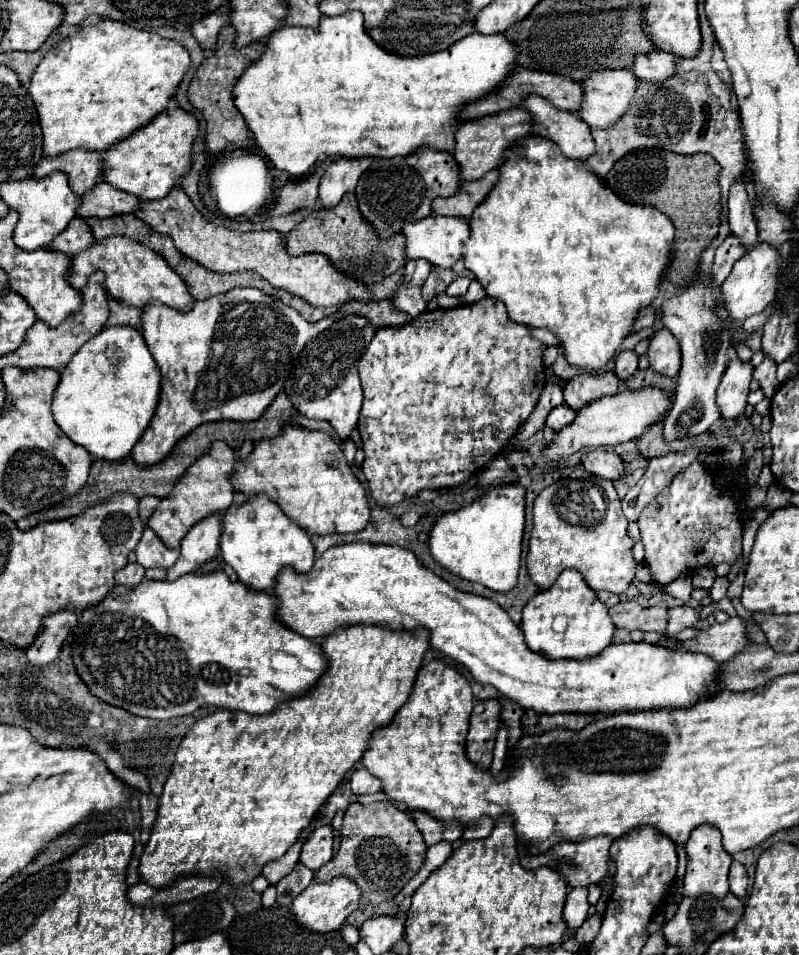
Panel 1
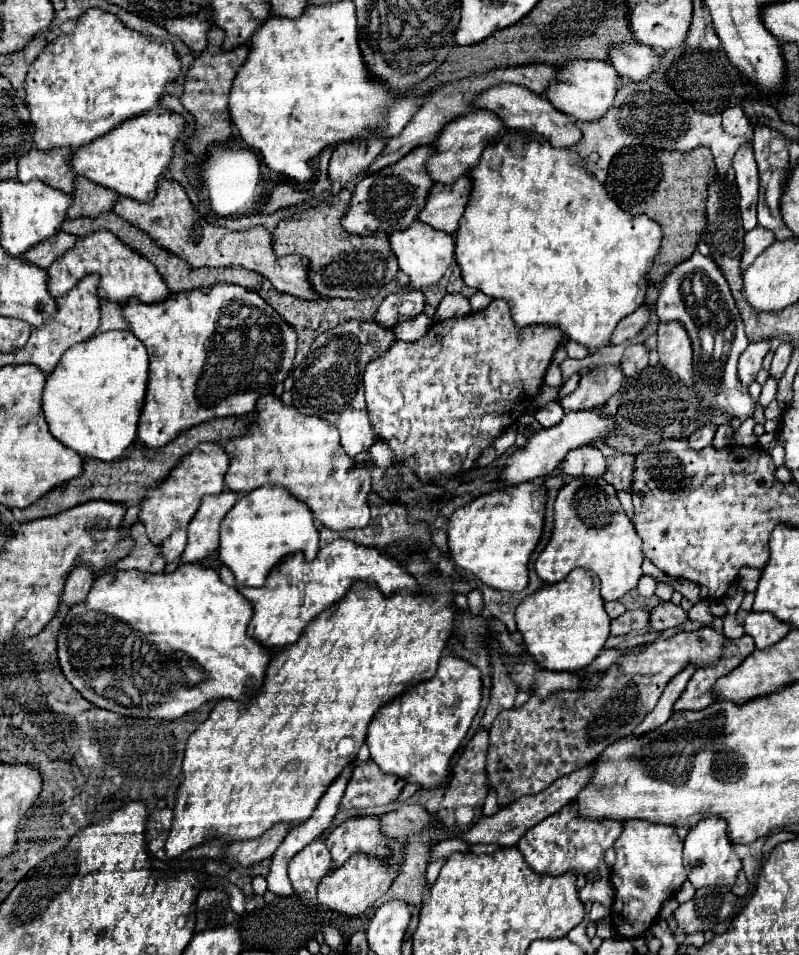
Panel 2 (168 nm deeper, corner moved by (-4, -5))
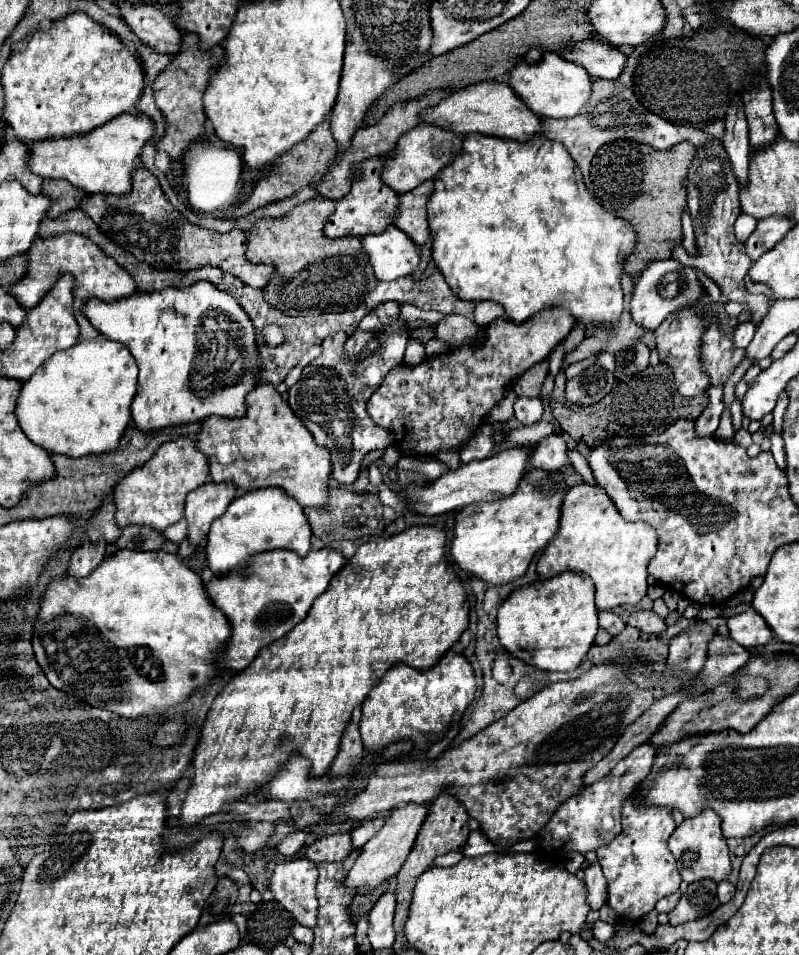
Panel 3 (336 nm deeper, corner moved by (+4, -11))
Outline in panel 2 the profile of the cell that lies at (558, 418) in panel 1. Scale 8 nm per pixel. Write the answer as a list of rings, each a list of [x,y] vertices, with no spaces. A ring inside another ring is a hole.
[[[549,401],[545,405],[539,405],[537,411],[535,411],[535,421],[541,425],[541,427],[553,427],[561,421],[563,417],[563,409],[557,401]]]

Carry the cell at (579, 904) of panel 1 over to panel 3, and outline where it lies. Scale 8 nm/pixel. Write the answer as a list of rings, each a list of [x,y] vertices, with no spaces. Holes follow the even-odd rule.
[[[591,863],[585,869],[585,885],[587,885],[587,903],[593,911],[601,909],[607,901],[607,883],[599,863]]]

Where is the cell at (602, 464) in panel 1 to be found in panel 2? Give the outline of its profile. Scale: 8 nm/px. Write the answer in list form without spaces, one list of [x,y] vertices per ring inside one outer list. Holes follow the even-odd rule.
[[[585,445],[567,453],[559,467],[565,475],[571,477],[601,477],[605,473],[605,457],[599,449]]]

